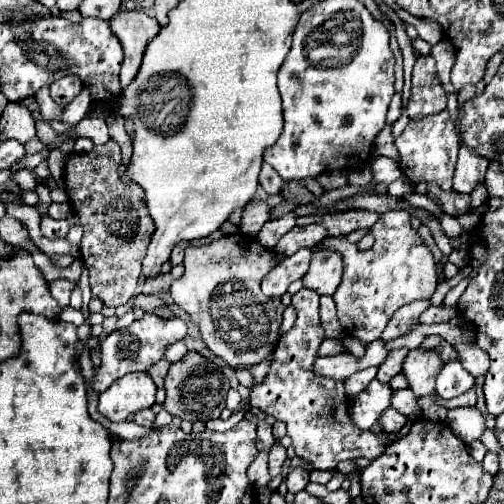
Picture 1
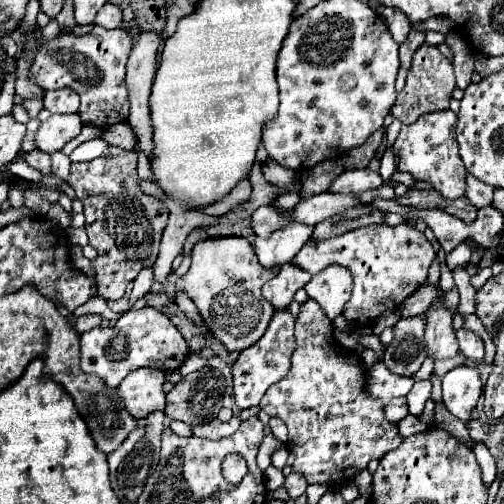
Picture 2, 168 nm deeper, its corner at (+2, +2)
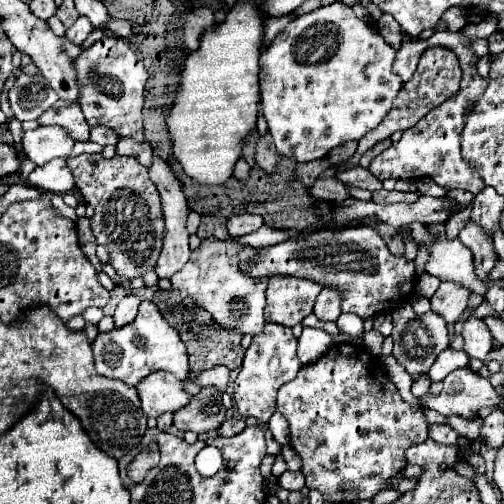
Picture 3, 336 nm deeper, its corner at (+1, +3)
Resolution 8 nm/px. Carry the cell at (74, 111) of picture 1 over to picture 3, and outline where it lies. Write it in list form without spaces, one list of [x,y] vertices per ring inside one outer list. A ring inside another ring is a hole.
[[[40,126],[36,130],[24,132],[22,148],[24,154],[36,164],[42,166],[58,156],[68,156],[74,146],[74,140],[58,126]]]

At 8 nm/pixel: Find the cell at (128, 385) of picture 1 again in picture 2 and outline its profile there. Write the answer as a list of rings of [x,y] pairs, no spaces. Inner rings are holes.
[[[135,369],[121,381],[117,393],[133,417],[147,417],[151,411],[165,407],[163,383],[165,373],[157,369]]]

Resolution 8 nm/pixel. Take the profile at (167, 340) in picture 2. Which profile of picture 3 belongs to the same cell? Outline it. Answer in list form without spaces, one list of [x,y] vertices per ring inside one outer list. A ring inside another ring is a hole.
[[[142,302],[136,320],[130,322],[126,328],[114,328],[112,332],[98,334],[96,342],[92,344],[92,352],[98,374],[122,380],[128,386],[136,386],[138,380],[144,380],[150,372],[158,370],[172,372],[180,380],[188,378],[186,346],[180,340],[178,332],[164,320],[164,316],[152,302]]]

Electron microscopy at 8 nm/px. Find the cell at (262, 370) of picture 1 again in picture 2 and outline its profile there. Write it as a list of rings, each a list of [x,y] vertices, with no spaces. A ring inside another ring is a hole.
[[[283,309],[281,313],[275,313],[265,335],[257,345],[251,345],[249,349],[241,351],[239,359],[233,365],[233,397],[239,409],[247,409],[253,405],[259,405],[263,393],[277,383],[279,379],[285,377],[289,371],[289,357],[293,351],[293,327],[295,327],[295,317],[291,315],[289,309]]]

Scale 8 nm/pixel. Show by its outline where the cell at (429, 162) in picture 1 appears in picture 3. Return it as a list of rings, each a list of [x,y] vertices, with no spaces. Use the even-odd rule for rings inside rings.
[[[448,30],[436,32],[428,42],[440,42],[440,46],[450,46],[456,52],[462,69],[458,96],[446,100],[436,110],[430,110],[426,114],[426,118],[422,118],[414,128],[406,130],[398,142],[394,142],[388,150],[378,154],[372,160],[368,170],[378,180],[386,180],[386,178],[392,178],[392,180],[398,180],[398,178],[400,180],[430,178],[438,186],[444,186],[444,188],[450,188],[450,190],[452,188],[462,188],[462,190],[468,190],[468,192],[472,192],[476,196],[478,192],[482,192],[486,188],[486,184],[474,172],[474,168],[470,164],[466,164],[466,160],[462,158],[462,152],[460,152],[460,132],[464,130],[464,124],[466,124],[464,114],[467,111],[471,111],[467,109],[474,108],[484,90],[486,90],[488,80],[484,80],[476,72],[478,56],[472,52],[472,40],[466,38],[462,32],[448,32]]]

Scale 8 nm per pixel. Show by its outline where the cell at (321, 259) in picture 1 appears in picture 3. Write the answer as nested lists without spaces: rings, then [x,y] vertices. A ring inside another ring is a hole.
[[[324,288],[320,292],[320,296],[316,298],[316,306],[314,306],[316,318],[322,320],[322,322],[336,322],[340,312],[342,312],[340,302],[342,302],[342,296],[340,296],[338,290]]]

